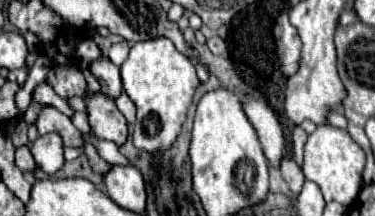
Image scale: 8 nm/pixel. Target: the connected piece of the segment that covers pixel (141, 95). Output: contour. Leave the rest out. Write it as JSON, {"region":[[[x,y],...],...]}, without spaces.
{"region":[[[152,38],[132,44],[130,56],[122,64],[120,72],[124,90],[138,108],[132,136],[134,146],[148,152],[170,148],[180,134],[180,128],[186,120],[186,110],[192,102],[196,86],[200,84],[196,76],[196,66],[188,56],[178,52],[168,38]]]}

